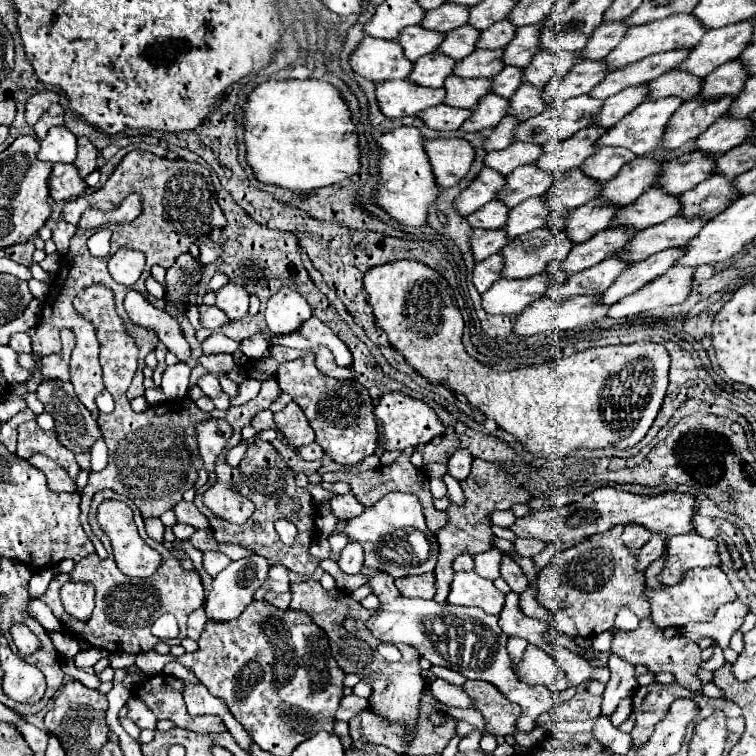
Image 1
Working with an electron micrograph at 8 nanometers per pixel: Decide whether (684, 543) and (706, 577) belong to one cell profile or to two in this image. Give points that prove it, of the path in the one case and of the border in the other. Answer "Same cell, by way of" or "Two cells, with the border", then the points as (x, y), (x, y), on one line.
Two cells, with the border (664, 585), (672, 586), (678, 584), (680, 581), (682, 581), (683, 574), (688, 569), (691, 568), (719, 567)

